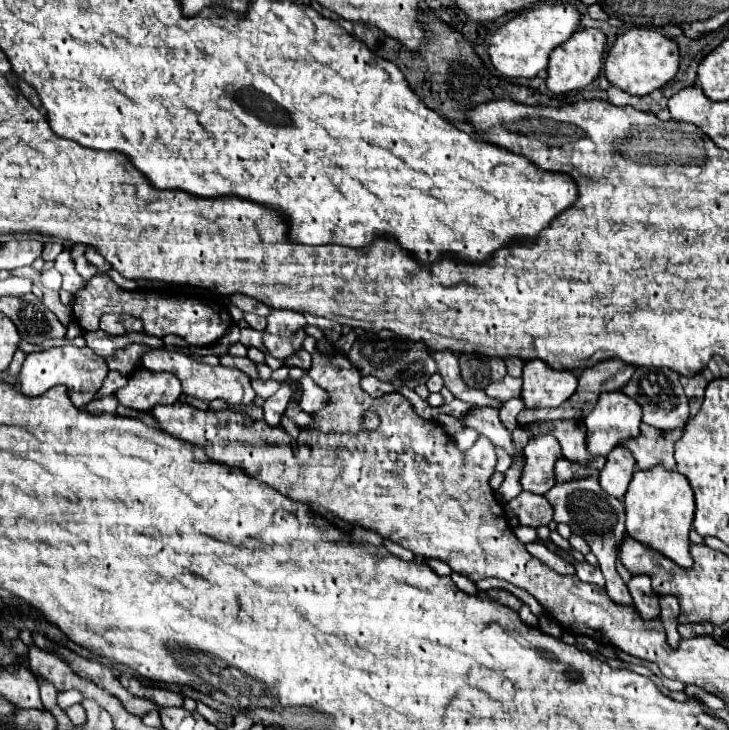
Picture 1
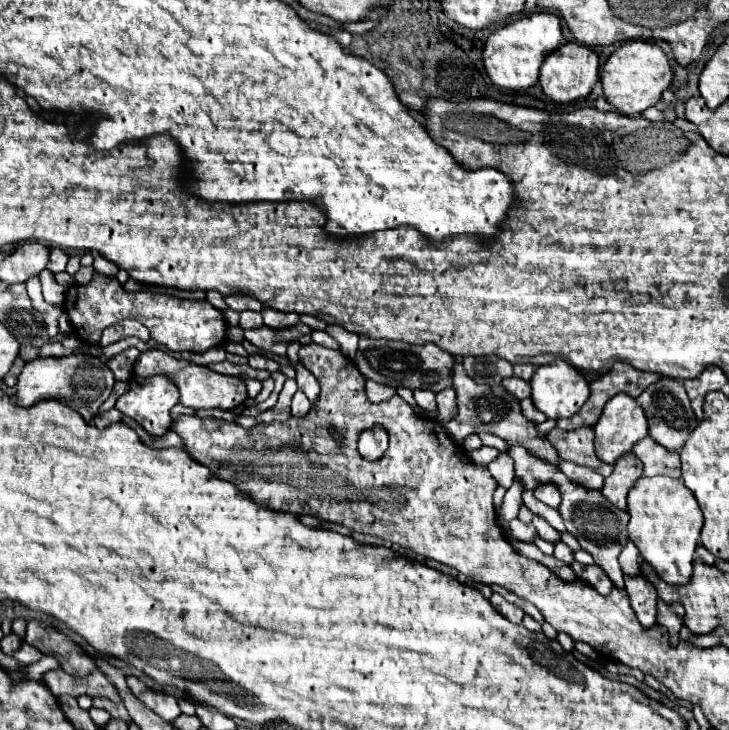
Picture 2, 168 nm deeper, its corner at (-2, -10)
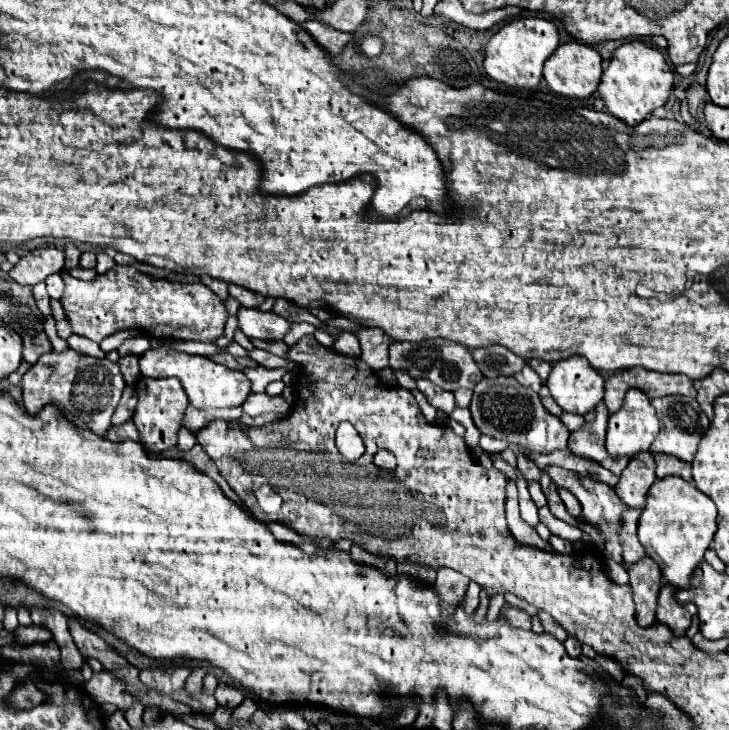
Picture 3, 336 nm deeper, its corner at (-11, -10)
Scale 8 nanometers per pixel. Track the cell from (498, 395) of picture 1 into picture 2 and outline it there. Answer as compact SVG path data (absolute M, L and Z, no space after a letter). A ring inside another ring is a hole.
M515 375L503 379L503 387L505 387L507 391L511 391L511 395L515 395L517 399L525 399L525 397L531 395L531 387L529 387L529 383L523 381L523 379L517 379Z

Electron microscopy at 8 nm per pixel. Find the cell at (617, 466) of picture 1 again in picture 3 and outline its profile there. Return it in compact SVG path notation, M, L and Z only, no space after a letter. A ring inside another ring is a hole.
M644 451L630 459L628 467L622 471L618 485L614 487L616 495L632 509L642 509L646 503L646 493L656 481L656 463L652 453Z

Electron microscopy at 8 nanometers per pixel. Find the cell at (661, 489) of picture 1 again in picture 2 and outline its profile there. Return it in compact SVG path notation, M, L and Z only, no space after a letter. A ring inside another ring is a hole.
M665 475L641 477L629 491L629 539L639 549L641 557L657 571L657 575L669 585L687 585L693 573L693 555L699 545L699 533L703 527L703 513L695 495L685 487L681 479Z

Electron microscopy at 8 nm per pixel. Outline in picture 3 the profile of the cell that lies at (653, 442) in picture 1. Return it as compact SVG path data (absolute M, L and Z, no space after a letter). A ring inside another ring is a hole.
M654 453L656 459L656 475L658 477L668 477L668 475L680 475L686 481L692 481L692 473L690 473L690 463L674 457L674 455L666 455L666 453Z

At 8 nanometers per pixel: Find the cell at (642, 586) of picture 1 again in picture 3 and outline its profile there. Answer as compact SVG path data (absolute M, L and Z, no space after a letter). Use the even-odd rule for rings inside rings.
M650 557L640 559L628 567L630 587L634 591L636 603L636 621L640 627L650 627L656 623L656 603L658 591L662 587L662 573Z

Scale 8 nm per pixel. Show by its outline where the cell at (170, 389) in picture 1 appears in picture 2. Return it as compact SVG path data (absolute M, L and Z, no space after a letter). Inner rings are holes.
M133 377L129 391L117 399L117 409L137 421L149 435L161 437L171 429L171 409L179 403L179 391L171 379Z

